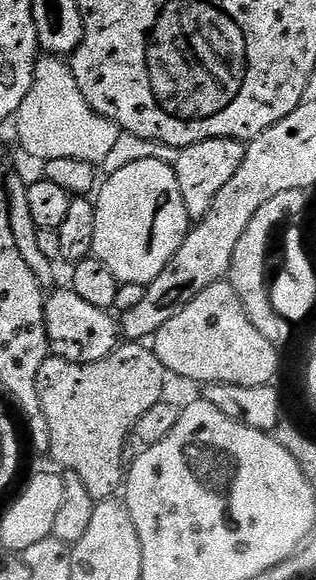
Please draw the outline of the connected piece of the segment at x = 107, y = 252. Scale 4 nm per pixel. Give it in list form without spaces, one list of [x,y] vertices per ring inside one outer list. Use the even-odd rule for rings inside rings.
[[[131,160],[124,168],[119,168],[107,181],[100,183],[97,188],[97,195],[94,197],[95,213],[97,214],[97,230],[93,230],[93,246],[95,247],[94,259],[105,262],[105,266],[109,266],[109,271],[113,273],[113,278],[117,278],[120,284],[141,284],[149,285],[158,278],[165,270],[165,266],[169,266],[169,262],[177,254],[177,250],[181,250],[181,246],[185,242],[188,232],[193,227],[193,221],[189,218],[189,214],[185,210],[185,198],[181,198],[181,186],[177,182],[177,174],[174,167],[170,163],[167,164],[163,160]]]

